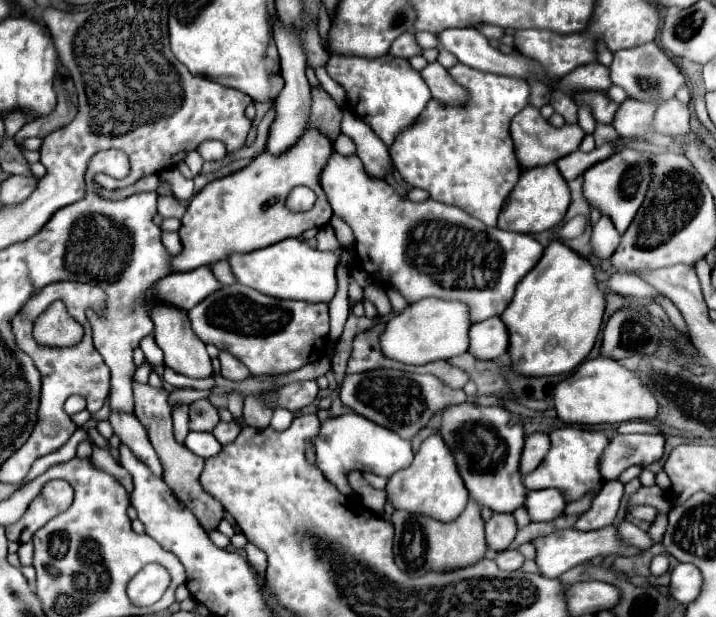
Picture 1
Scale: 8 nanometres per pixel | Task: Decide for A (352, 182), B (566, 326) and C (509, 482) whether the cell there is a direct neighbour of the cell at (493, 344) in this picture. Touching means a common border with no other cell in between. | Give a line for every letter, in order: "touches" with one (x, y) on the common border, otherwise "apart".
A: touches (486, 318)
B: touches (506, 333)
C: apart

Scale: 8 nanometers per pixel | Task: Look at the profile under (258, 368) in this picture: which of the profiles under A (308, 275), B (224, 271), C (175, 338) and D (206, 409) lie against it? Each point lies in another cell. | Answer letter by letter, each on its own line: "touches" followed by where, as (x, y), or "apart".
A: touches (279, 297)
B: touches (229, 285)
C: touches (192, 330)
D: apart

